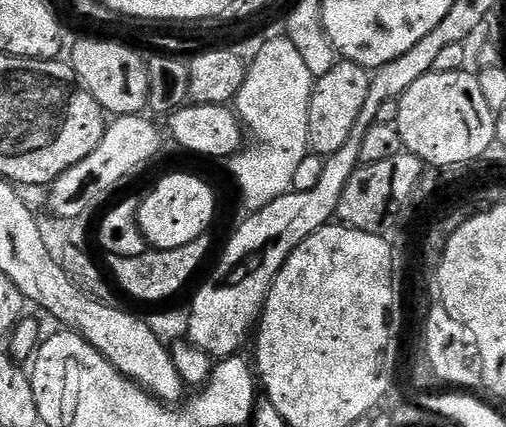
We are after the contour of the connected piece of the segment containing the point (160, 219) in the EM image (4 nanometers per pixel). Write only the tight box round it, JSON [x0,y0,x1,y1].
[137,172,217,250]

